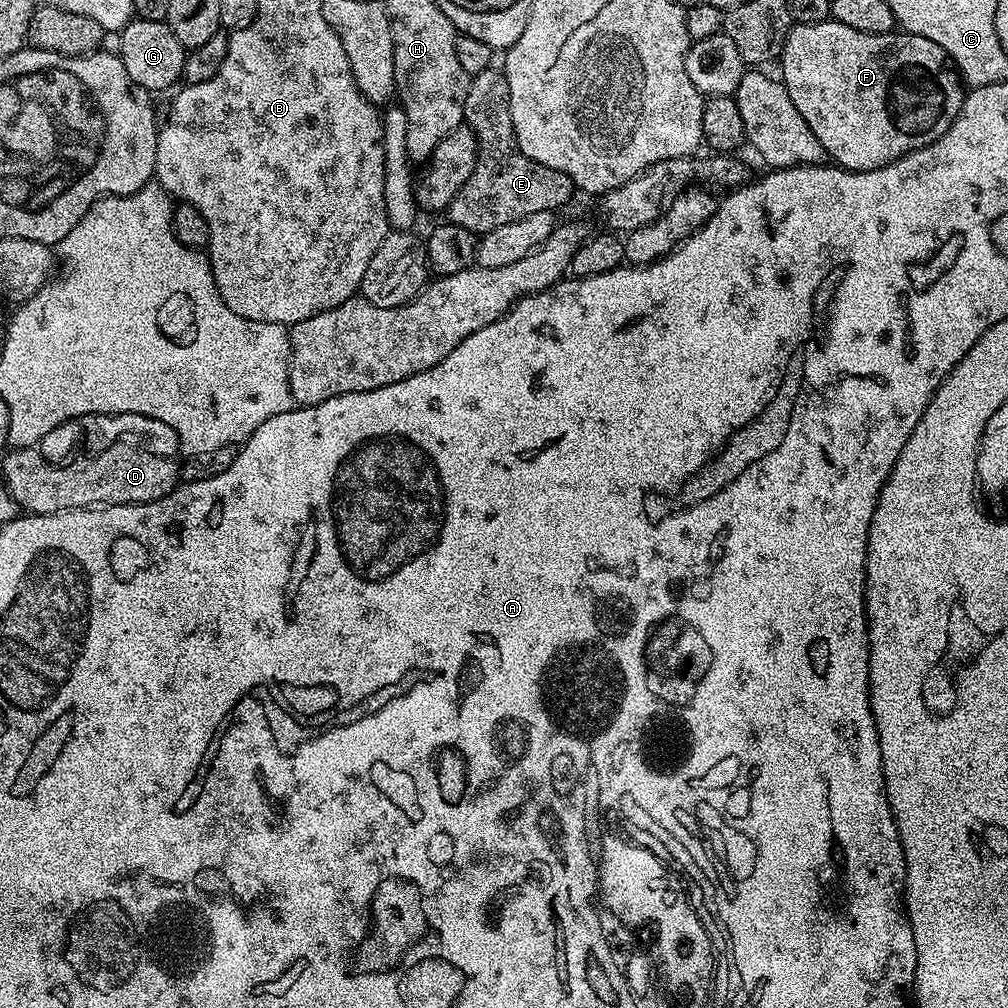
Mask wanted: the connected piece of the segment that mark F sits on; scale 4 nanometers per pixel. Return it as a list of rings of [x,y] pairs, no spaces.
[[[831,18],[817,24],[796,24],[792,27],[788,31],[784,50],[778,57],[779,64],[781,72],[779,75],[782,77],[785,90],[790,94],[790,102],[794,102],[794,106],[798,106],[798,114],[802,114],[802,118],[806,118],[806,126],[810,126],[810,130],[814,130],[814,138],[818,138],[818,142],[822,142],[825,153],[829,157],[833,156],[836,159],[833,161],[849,172],[869,172],[902,158],[908,152],[930,146],[930,142],[942,138],[942,134],[946,134],[946,130],[950,130],[966,95],[966,88],[962,83],[960,73],[956,71],[952,61],[942,50],[942,46],[938,46],[930,38],[922,38],[918,34],[910,34],[903,30],[893,30],[886,34],[866,34],[862,30],[854,30],[854,26],[846,26]]]

